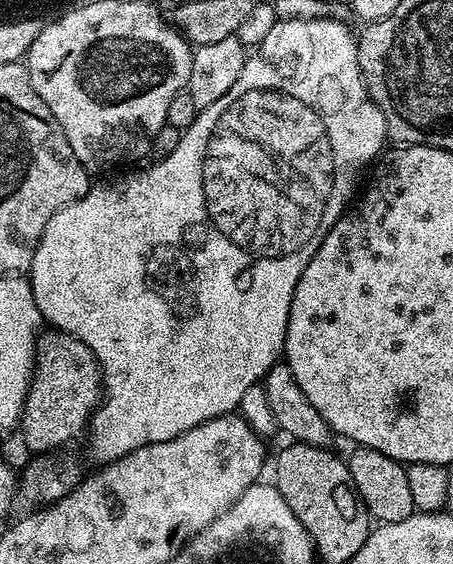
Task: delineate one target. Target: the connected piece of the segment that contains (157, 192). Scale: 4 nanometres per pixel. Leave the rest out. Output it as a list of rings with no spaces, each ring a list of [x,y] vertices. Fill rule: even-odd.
[[[336,18],[313,20],[276,19],[273,30],[248,55],[241,78],[225,98],[217,98],[213,106],[202,109],[193,126],[182,129],[177,150],[162,157],[152,168],[119,176],[116,180],[96,183],[77,202],[57,210],[45,226],[35,248],[29,279],[39,315],[52,329],[76,336],[99,359],[103,373],[105,395],[91,414],[85,429],[85,441],[91,447],[96,465],[111,464],[125,454],[146,444],[169,442],[218,416],[234,413],[249,386],[260,383],[273,365],[280,363],[289,326],[289,310],[293,306],[293,290],[309,266],[309,258],[317,254],[325,234],[339,221],[348,207],[347,195],[359,180],[363,167],[370,165],[388,143],[385,114],[371,101],[359,65],[359,46],[356,37]],[[331,132],[347,132],[347,165],[335,164],[331,149]]]

